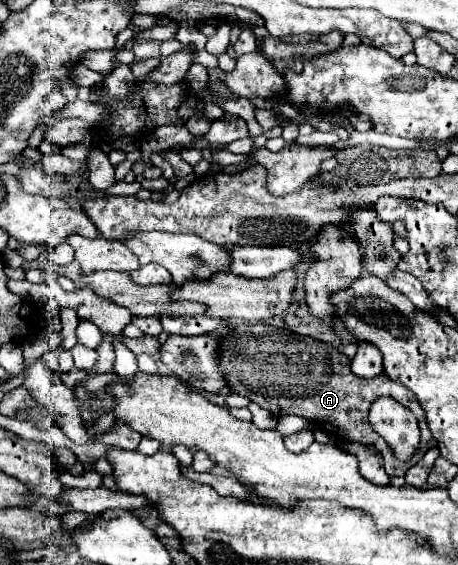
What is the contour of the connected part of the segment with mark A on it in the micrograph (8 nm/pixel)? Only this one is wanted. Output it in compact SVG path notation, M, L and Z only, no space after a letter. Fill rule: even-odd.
M235 325L225 335L221 335L219 365L223 375L229 379L231 389L243 397L249 397L253 403L267 409L275 417L281 417L281 413L299 415L307 421L315 421L321 427L329 425L329 433L333 433L337 439L375 445L375 449L383 453L387 473L391 477L405 475L405 471L415 465L427 449L437 445L427 427L423 407L407 387L391 381L387 375L377 375L375 379L355 377L349 369L351 361L329 343L321 343L317 339L269 325ZM381 395L395 397L419 419L421 445L409 461L399 461L391 447L367 425L367 409L371 407L371 401Z

